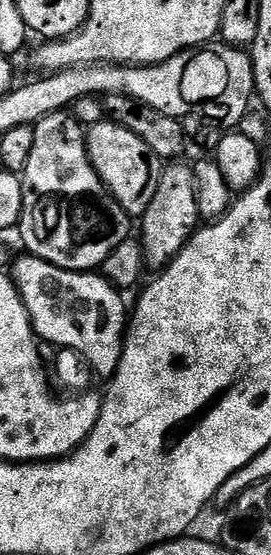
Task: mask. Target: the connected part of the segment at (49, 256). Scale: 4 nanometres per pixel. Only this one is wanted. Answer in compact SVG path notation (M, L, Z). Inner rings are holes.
M65 110L43 116L43 120L33 126L35 144L31 147L31 157L27 159L25 169L19 174L23 184L19 231L24 249L39 260L47 260L47 264L78 272L93 272L104 267L107 256L111 256L111 252L131 236L131 215L109 195L108 188L95 172L85 147L86 133L86 127Z

